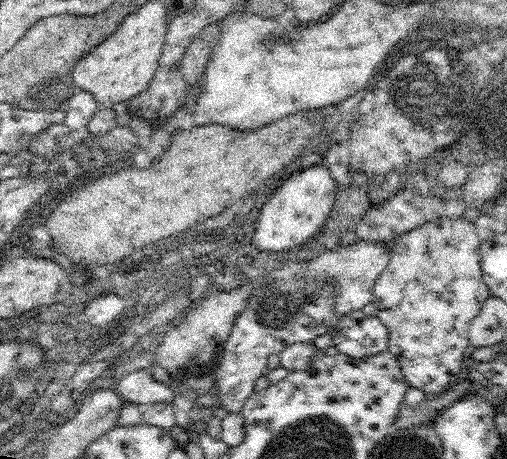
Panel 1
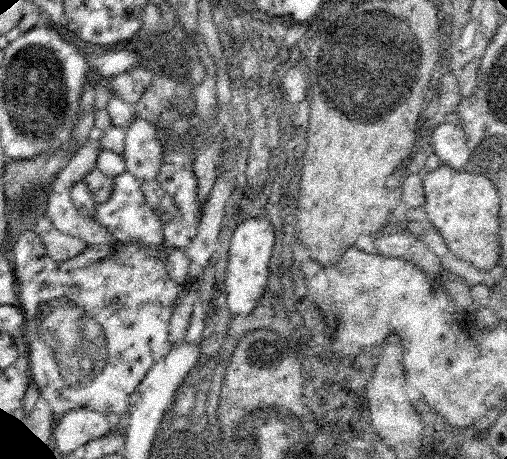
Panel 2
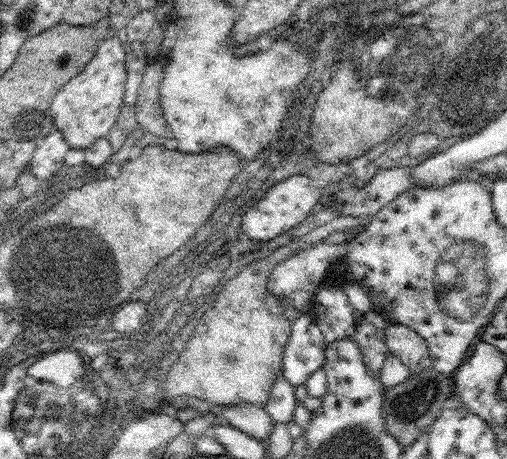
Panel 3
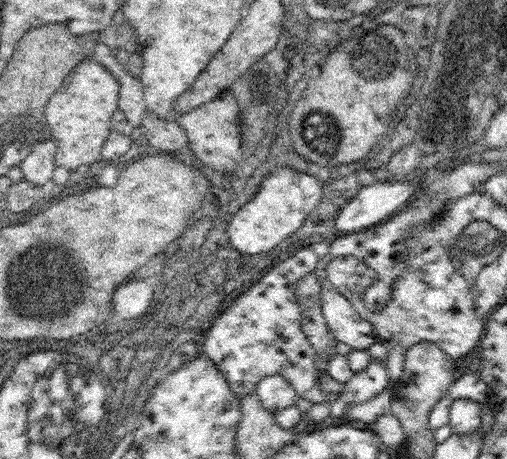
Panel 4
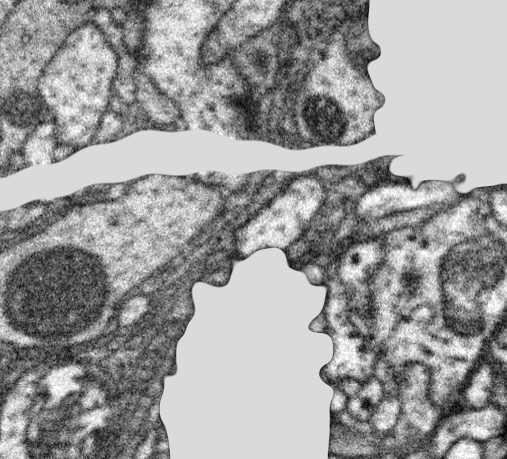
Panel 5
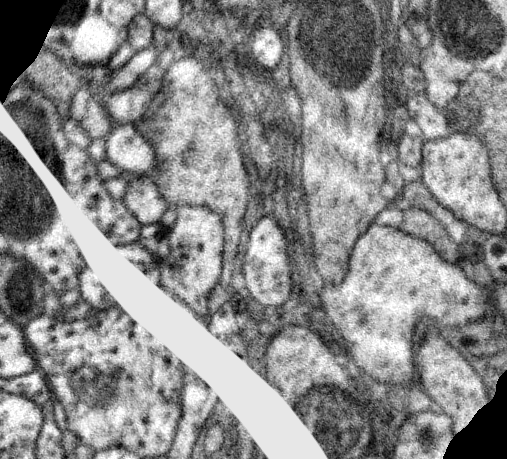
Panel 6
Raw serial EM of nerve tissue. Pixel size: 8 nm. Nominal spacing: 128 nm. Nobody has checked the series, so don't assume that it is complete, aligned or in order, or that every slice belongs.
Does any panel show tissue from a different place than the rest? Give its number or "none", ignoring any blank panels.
none

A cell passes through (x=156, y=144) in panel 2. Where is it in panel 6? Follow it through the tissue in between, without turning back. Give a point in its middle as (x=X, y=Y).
(x=143, y=203)

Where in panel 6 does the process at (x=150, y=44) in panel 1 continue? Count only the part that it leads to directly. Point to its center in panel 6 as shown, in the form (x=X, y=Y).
(x=454, y=172)

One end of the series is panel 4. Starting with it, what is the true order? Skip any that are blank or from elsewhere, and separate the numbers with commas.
4, 5, 2, 3, 6, 1

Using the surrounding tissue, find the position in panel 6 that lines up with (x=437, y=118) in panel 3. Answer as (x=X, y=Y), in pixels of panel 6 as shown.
(x=226, y=458)

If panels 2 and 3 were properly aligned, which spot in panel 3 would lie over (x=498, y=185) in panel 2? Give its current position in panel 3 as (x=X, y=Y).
(x=47, y=100)

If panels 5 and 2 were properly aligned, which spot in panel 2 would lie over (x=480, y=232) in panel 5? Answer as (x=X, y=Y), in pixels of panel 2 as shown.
(x=96, y=389)

